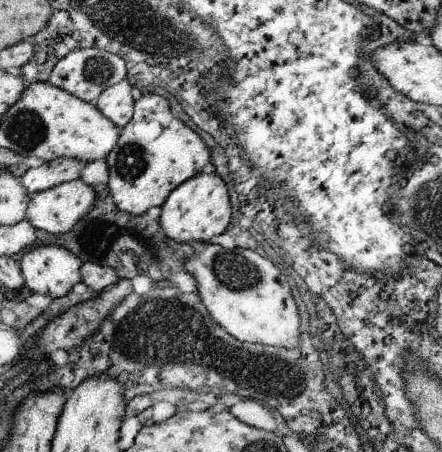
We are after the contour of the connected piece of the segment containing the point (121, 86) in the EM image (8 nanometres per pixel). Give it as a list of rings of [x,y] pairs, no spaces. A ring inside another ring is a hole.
[[[123,80],[117,86],[105,90],[95,104],[101,110],[101,114],[105,114],[105,118],[109,118],[121,130],[133,120],[135,100],[131,100],[129,92],[131,92],[131,84]]]

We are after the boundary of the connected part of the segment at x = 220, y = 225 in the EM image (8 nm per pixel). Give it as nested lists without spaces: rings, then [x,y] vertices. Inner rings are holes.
[[[205,170],[189,178],[185,184],[177,186],[167,196],[167,202],[161,206],[159,224],[163,228],[163,234],[179,244],[187,244],[191,240],[207,244],[211,236],[219,236],[227,228],[231,220],[229,216],[231,216],[231,206],[229,206],[229,194],[225,184],[221,182],[219,176],[211,174],[211,170],[209,174]]]

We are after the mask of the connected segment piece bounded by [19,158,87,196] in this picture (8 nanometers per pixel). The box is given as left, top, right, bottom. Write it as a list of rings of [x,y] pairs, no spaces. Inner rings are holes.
[[[57,158],[47,164],[41,164],[39,168],[29,168],[19,180],[21,180],[21,184],[25,184],[25,188],[31,196],[31,194],[43,192],[47,188],[77,180],[85,166],[87,166],[87,162],[83,162],[83,160]]]

